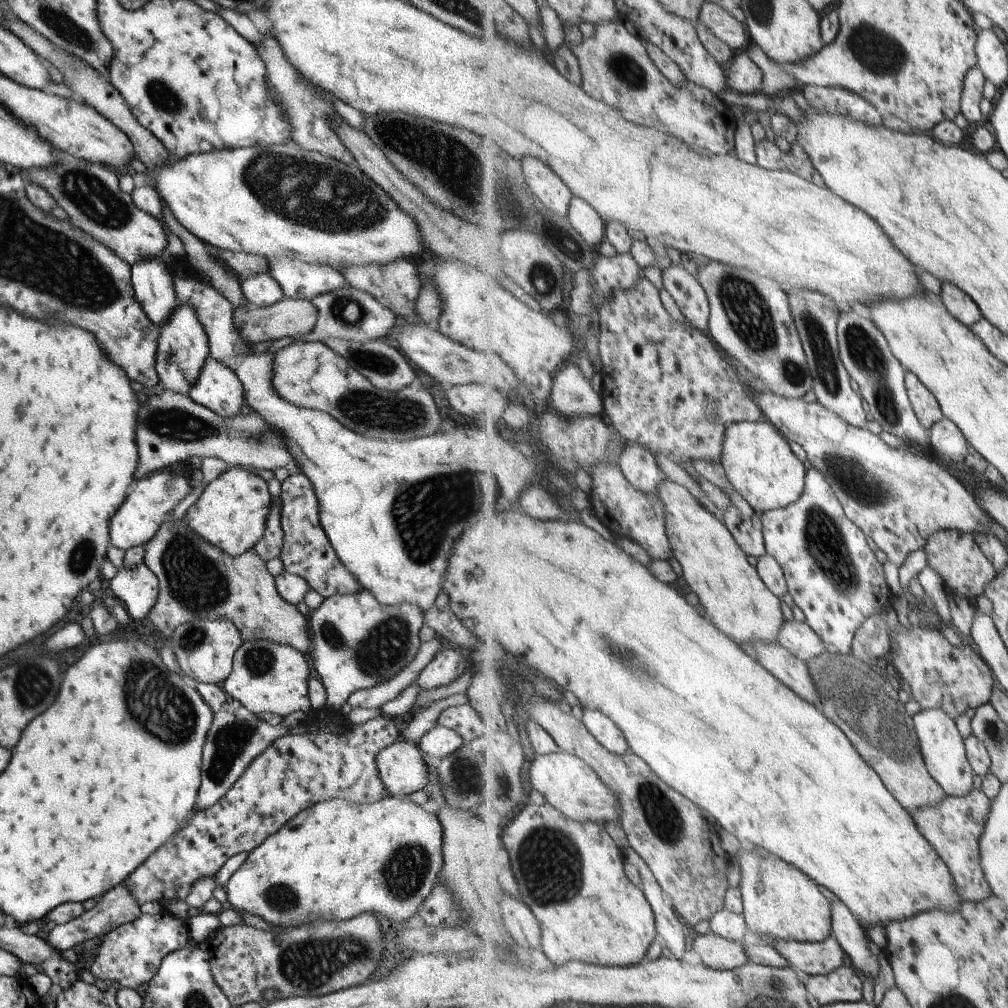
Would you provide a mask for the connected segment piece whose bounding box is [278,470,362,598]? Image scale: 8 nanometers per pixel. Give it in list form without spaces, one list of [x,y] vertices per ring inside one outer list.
[[[295,470],[280,482],[280,525],[283,544],[279,560],[285,573],[300,576],[307,586],[323,598],[338,594],[348,595],[361,590],[357,579],[340,563],[318,519],[318,502],[310,480]]]

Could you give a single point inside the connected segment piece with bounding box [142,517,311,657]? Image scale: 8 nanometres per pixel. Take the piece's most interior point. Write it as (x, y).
(196, 580)

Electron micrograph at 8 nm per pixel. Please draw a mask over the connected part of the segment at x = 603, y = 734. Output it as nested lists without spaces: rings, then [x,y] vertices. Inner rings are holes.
[[[590,709],[583,712],[583,723],[587,724],[589,732],[603,744],[604,748],[617,755],[625,755],[630,751],[623,730],[609,716]]]

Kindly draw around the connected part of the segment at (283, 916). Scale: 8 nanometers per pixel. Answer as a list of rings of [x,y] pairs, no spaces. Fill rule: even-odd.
[[[387,795],[383,800],[371,804],[357,804],[346,802],[340,799],[330,799],[319,802],[310,808],[301,810],[291,820],[267,836],[259,846],[253,848],[247,854],[247,858],[239,868],[235,870],[234,874],[229,876],[227,882],[223,887],[225,894],[227,894],[226,902],[238,912],[247,912],[251,916],[259,916],[264,922],[268,922],[275,927],[297,927],[305,922],[311,922],[313,918],[325,918],[325,920],[343,920],[343,918],[351,918],[355,914],[361,912],[371,912],[371,914],[382,914],[392,922],[399,923],[401,921],[411,918],[418,908],[423,904],[425,898],[431,893],[435,885],[438,873],[443,866],[441,857],[442,831],[439,825],[439,820],[433,814],[425,812],[421,806],[415,805],[413,802],[405,802],[399,798]]]

